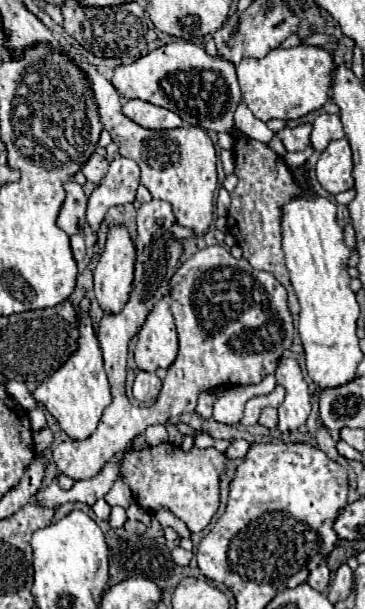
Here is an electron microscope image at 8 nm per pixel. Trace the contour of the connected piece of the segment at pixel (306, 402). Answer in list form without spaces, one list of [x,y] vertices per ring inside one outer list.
[[[280,358],[274,376],[276,384],[286,390],[284,402],[278,406],[278,430],[292,432],[306,424],[312,410],[312,392],[294,358]]]

